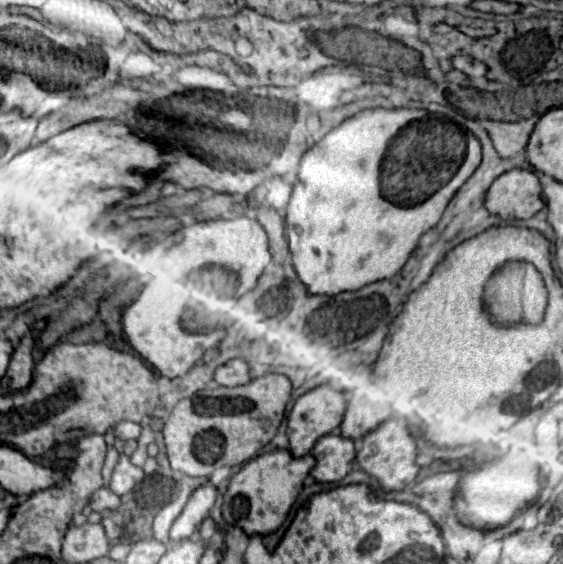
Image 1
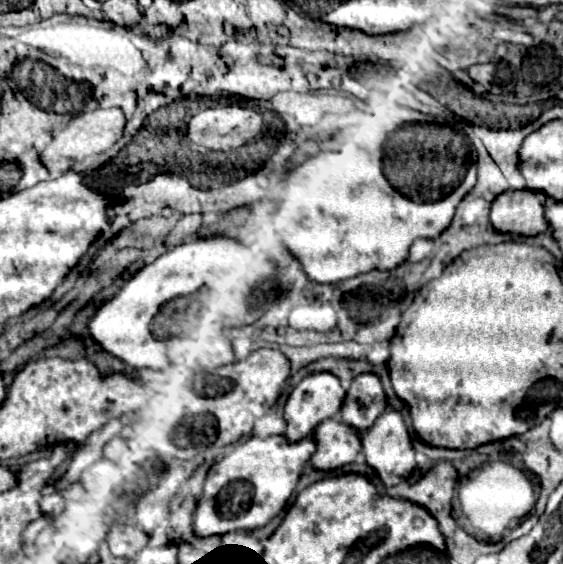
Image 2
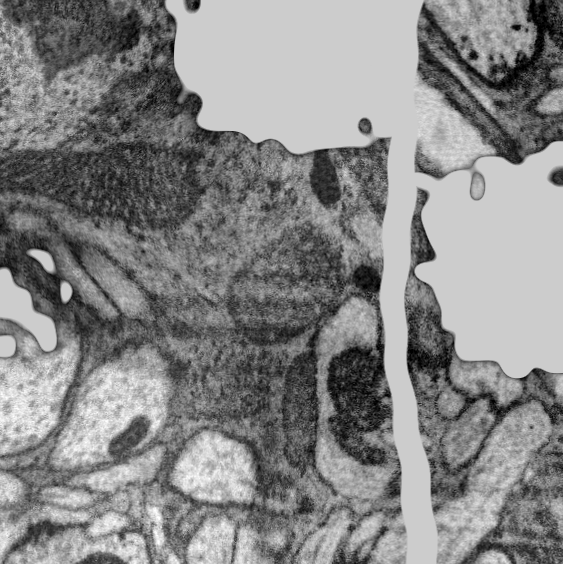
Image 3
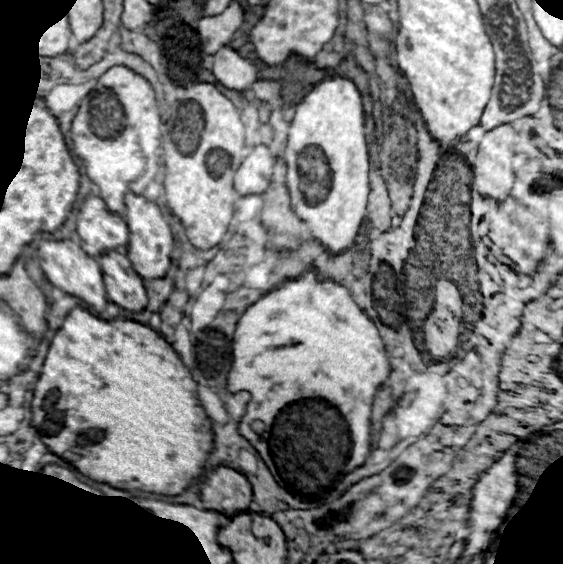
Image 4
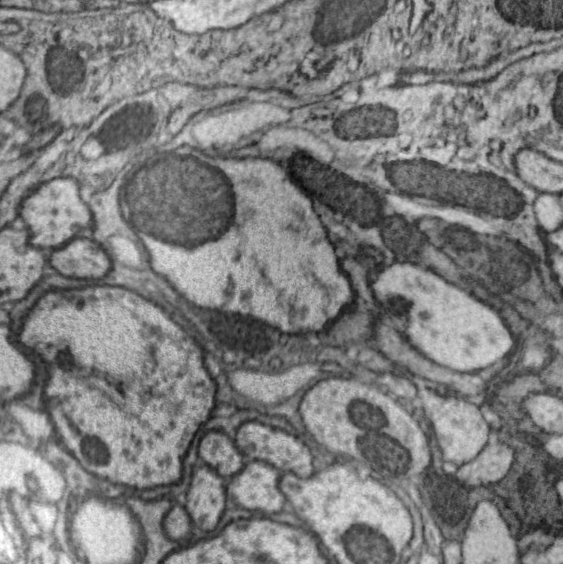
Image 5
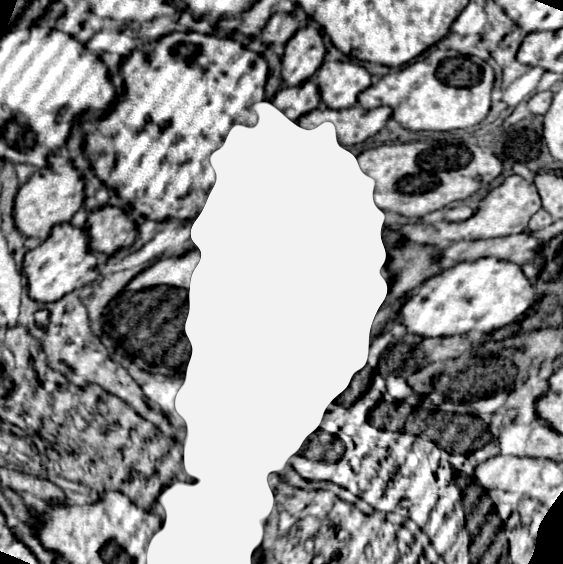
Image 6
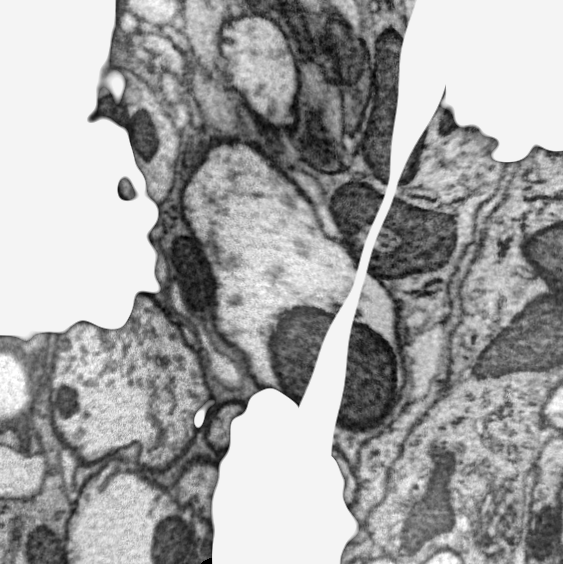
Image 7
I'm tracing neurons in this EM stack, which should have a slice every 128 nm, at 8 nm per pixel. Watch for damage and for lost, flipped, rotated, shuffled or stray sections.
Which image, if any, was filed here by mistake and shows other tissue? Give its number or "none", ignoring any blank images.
3

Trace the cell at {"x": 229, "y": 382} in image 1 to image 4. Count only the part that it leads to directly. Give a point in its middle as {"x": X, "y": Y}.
{"x": 254, "y": 175}

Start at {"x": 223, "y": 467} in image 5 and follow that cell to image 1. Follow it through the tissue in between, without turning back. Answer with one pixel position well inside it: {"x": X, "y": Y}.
{"x": 366, "y": 411}

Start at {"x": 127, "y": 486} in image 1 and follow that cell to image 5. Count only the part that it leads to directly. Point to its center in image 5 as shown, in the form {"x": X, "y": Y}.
{"x": 494, "y": 462}

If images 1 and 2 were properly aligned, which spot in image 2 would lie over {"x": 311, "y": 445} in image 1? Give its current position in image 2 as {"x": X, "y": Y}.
{"x": 318, "y": 423}

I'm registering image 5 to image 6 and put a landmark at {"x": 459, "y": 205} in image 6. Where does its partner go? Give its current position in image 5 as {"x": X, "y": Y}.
{"x": 414, "y": 410}

